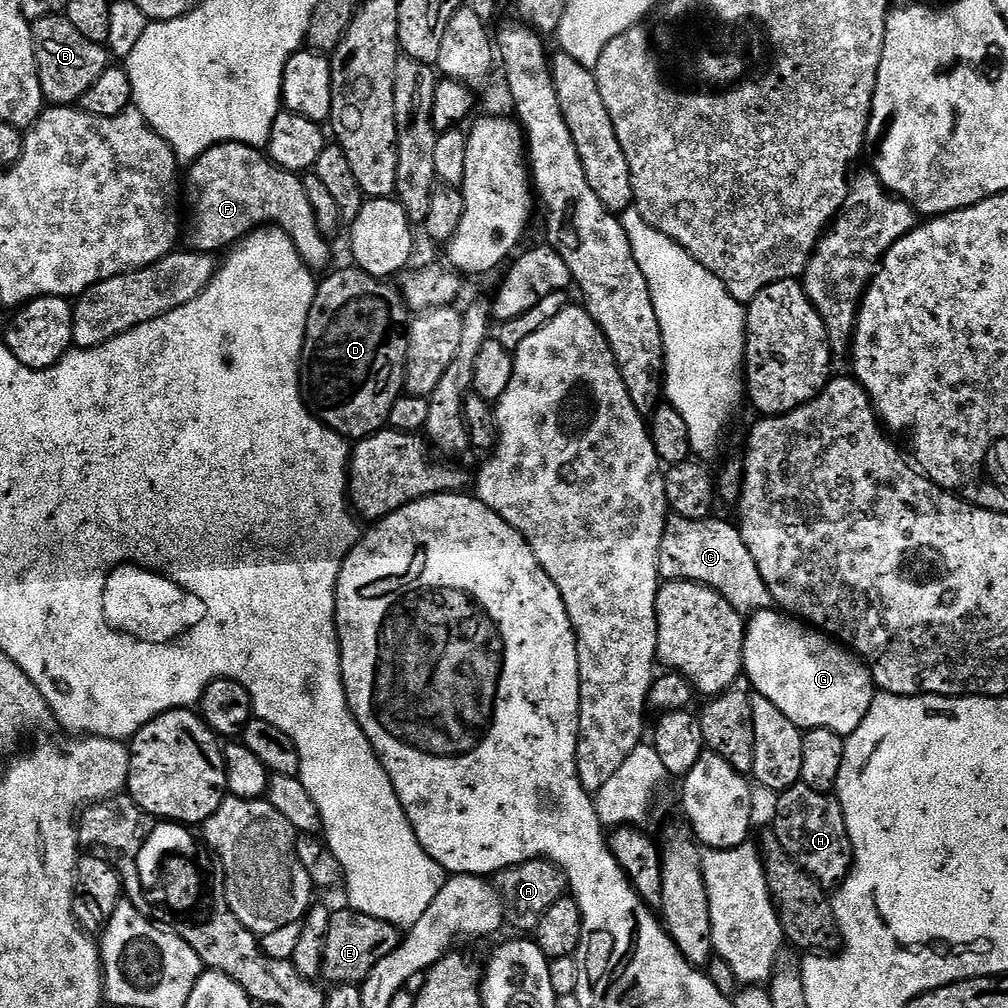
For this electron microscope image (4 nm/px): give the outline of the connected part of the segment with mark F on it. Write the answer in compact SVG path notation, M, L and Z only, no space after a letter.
M225 142L222 144L216 144L213 148L208 148L204 151L200 157L196 160L191 161L190 167L192 168L188 172L188 181L183 181L182 184L182 196L186 201L186 240L188 236L187 247L193 252L207 252L209 254L219 253L219 248L228 250L233 247L237 242L244 239L245 236L263 229L265 226L275 226L284 232L287 236L291 236L292 241L296 244L296 248L300 252L300 259L307 262L309 265L316 266L316 263L323 258L328 252L329 241L322 235L316 225L316 215L314 210L310 206L310 198L306 198L306 190L304 189L303 179L297 173L288 172L284 168L278 168L272 163L271 159L263 151L260 152L256 148L251 148L251 143L248 142Z

